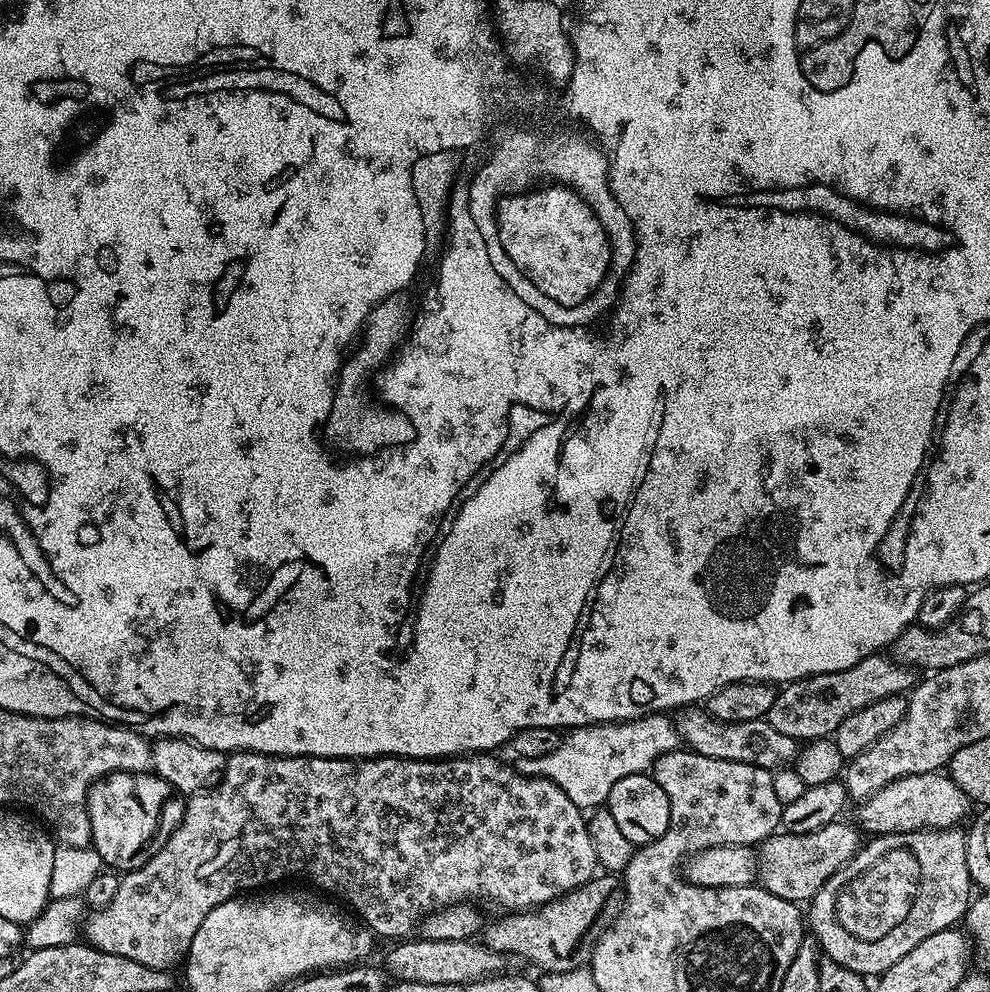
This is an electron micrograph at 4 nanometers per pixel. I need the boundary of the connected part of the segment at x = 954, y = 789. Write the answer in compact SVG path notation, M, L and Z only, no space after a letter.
M943 771L927 772L900 778L882 786L882 790L875 792L869 800L863 801L857 807L860 809L856 812L857 821L855 820L855 823L858 825L859 831L869 837L885 836L895 832L923 832L933 828L955 828L961 823L959 820L967 814L968 807L970 807L970 801L967 794L952 781L951 776Z

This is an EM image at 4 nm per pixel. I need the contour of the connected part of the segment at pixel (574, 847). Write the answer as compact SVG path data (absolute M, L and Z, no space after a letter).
M233 752L228 756L224 776L219 784L195 793L185 803L182 822L174 830L174 834L170 834L166 846L162 846L162 850L158 850L158 854L154 854L154 858L150 858L150 862L146 862L138 870L120 876L114 902L110 902L110 906L105 908L95 909L88 925L83 925L82 932L88 935L85 936L87 943L106 954L134 958L134 962L142 962L142 966L172 970L176 963L177 967L187 957L190 942L194 942L194 934L198 934L198 926L202 926L206 914L210 914L214 906L222 906L222 902L253 890L283 885L280 884L283 880L309 880L313 889L337 901L345 900L349 904L347 907L377 937L411 937L428 913L461 902L489 900L490 903L504 908L500 910L505 913L539 908L541 904L557 900L559 896L580 888L597 875L594 842L590 842L585 813L570 800L564 790L544 777L523 776L512 764L503 764L498 757L496 754L465 754L439 760L415 760L409 756L369 756L363 760L343 760L325 756L267 756L261 752Z

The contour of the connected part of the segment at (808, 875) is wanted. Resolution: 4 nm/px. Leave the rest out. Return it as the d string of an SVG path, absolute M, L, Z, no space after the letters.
M851 823L828 824L822 830L810 834L794 834L781 831L758 845L758 880L770 894L793 902L808 902L835 872L842 870L846 862L862 847L862 836Z

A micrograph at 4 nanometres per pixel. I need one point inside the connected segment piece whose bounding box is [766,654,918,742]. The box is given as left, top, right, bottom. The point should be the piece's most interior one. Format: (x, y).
(812, 709)

